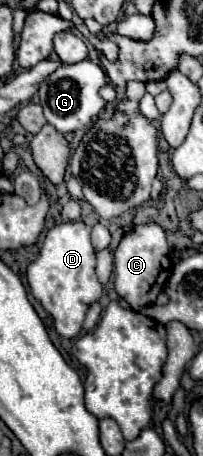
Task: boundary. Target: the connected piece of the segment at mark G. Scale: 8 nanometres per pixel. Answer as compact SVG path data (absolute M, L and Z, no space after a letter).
M82 60L72 66L60 64L40 84L40 104L44 108L44 116L48 124L52 124L60 134L76 132L92 124L94 118L98 118L106 108L106 100L100 96L100 88L106 84L108 84L108 76L104 68L92 60Z

